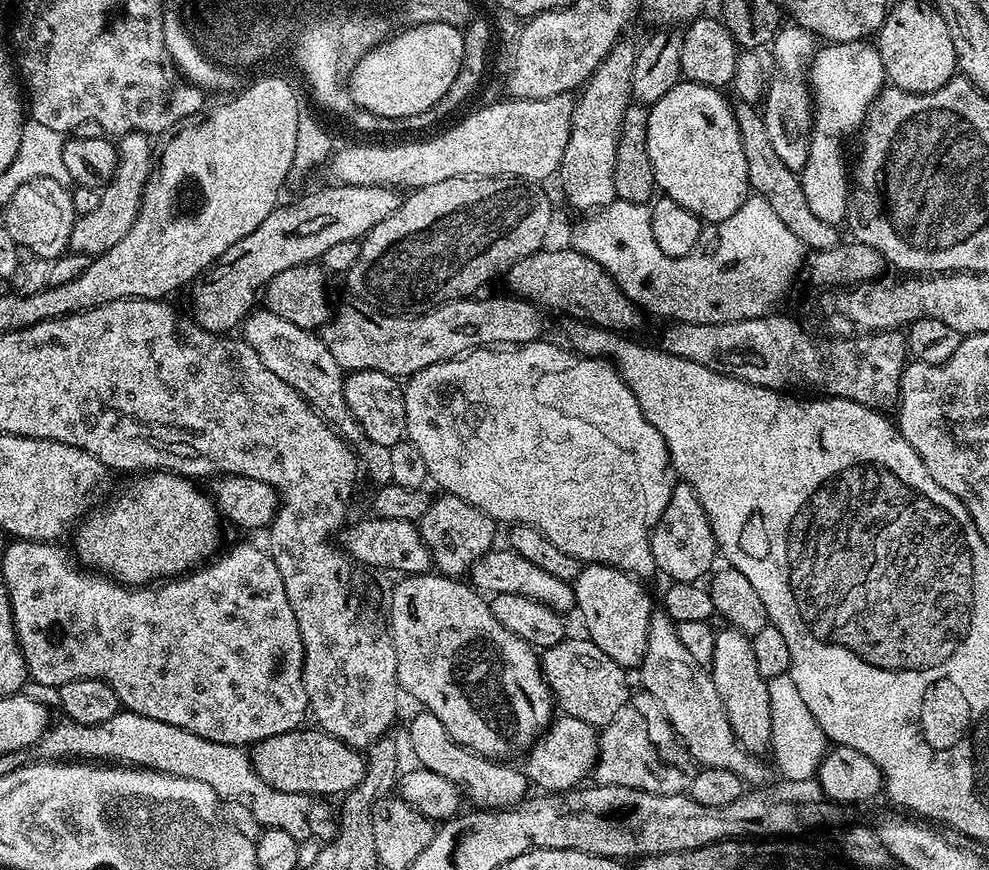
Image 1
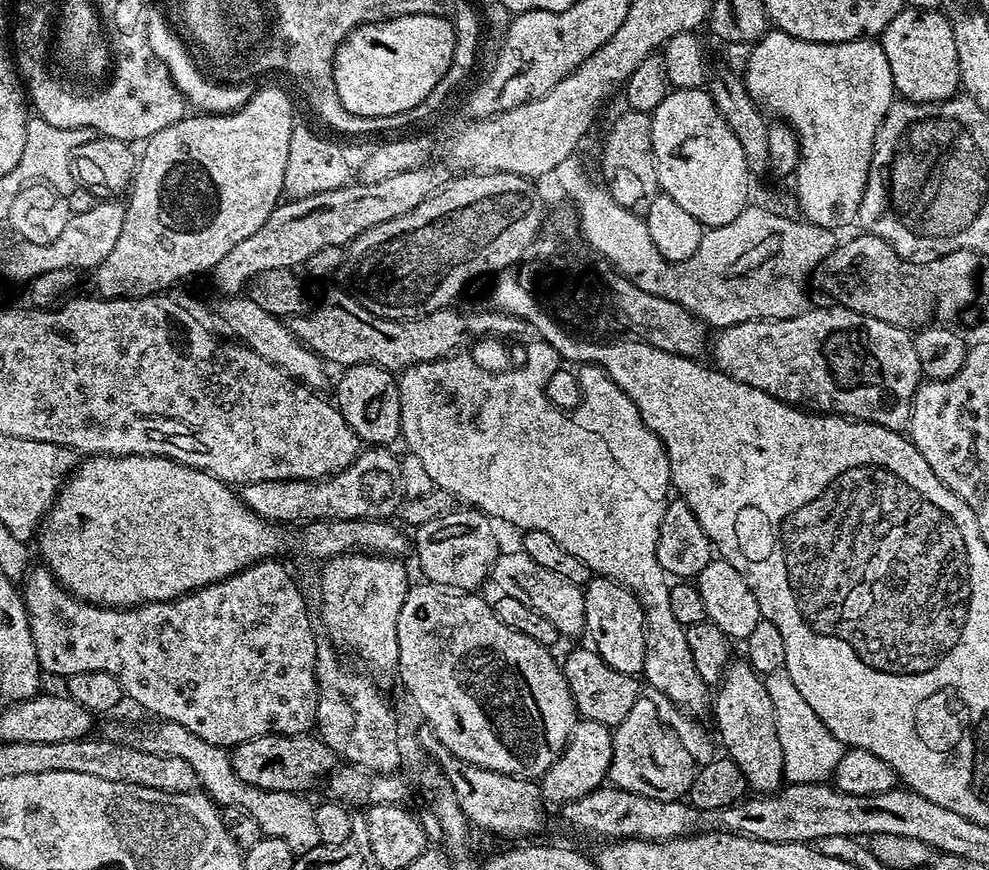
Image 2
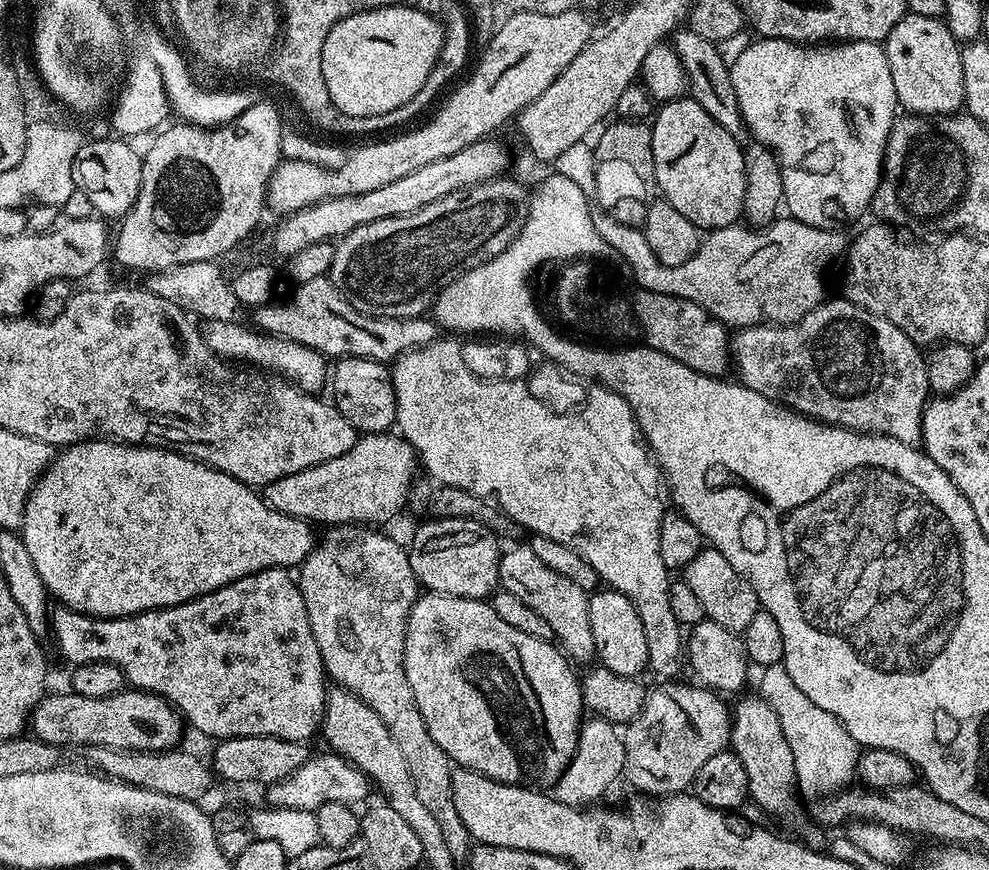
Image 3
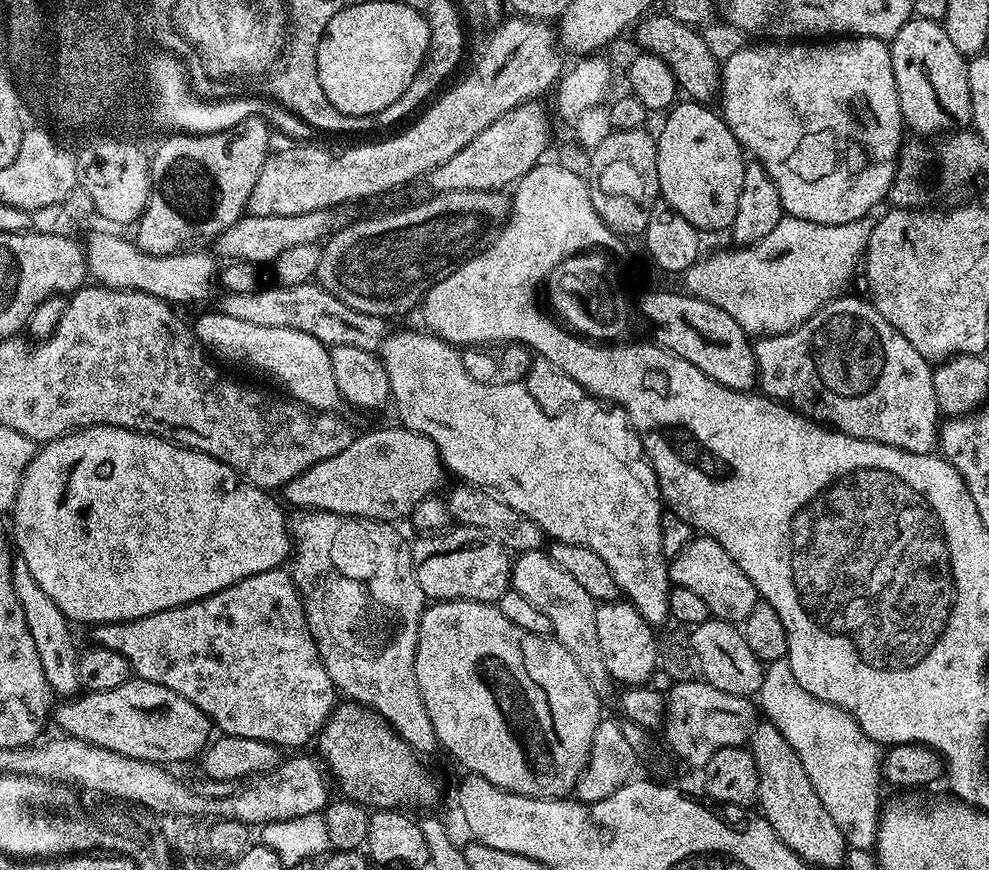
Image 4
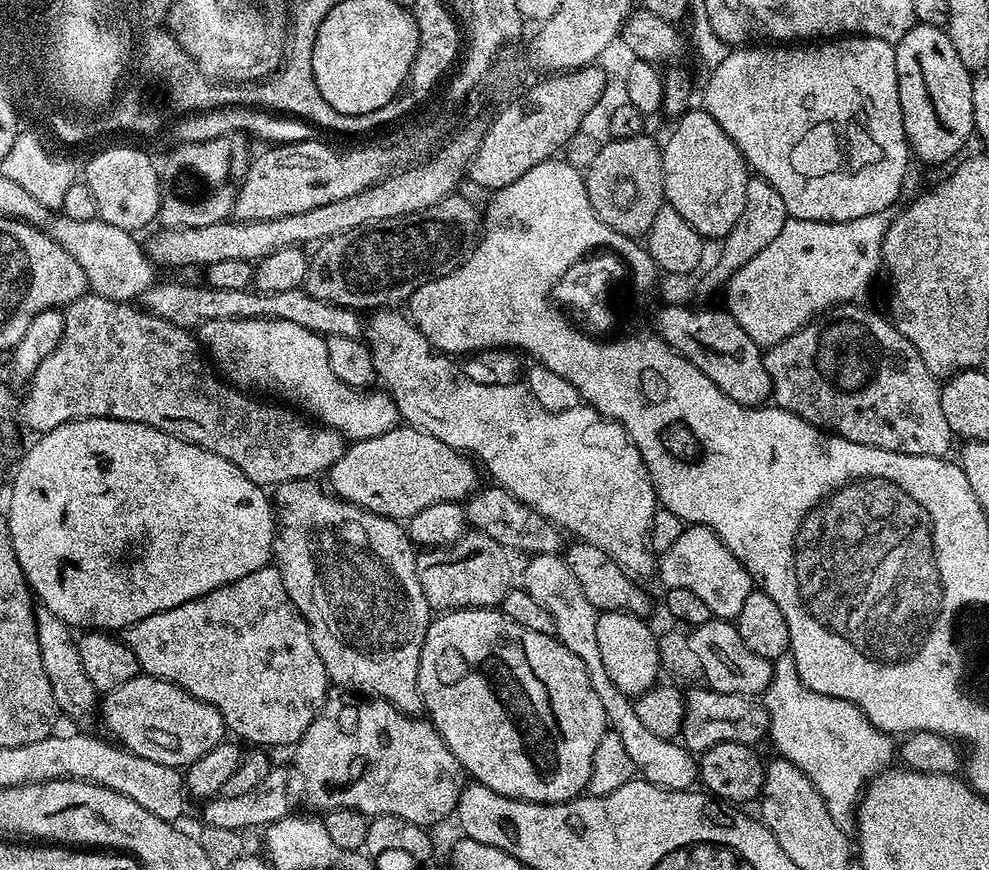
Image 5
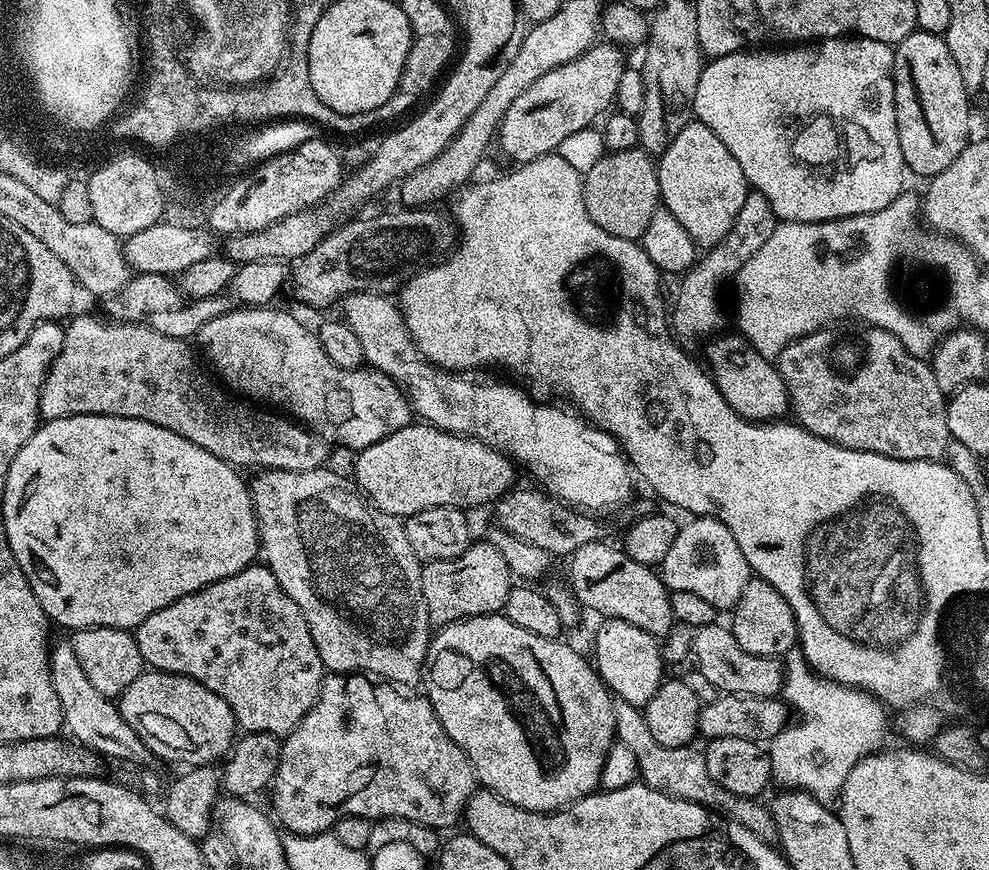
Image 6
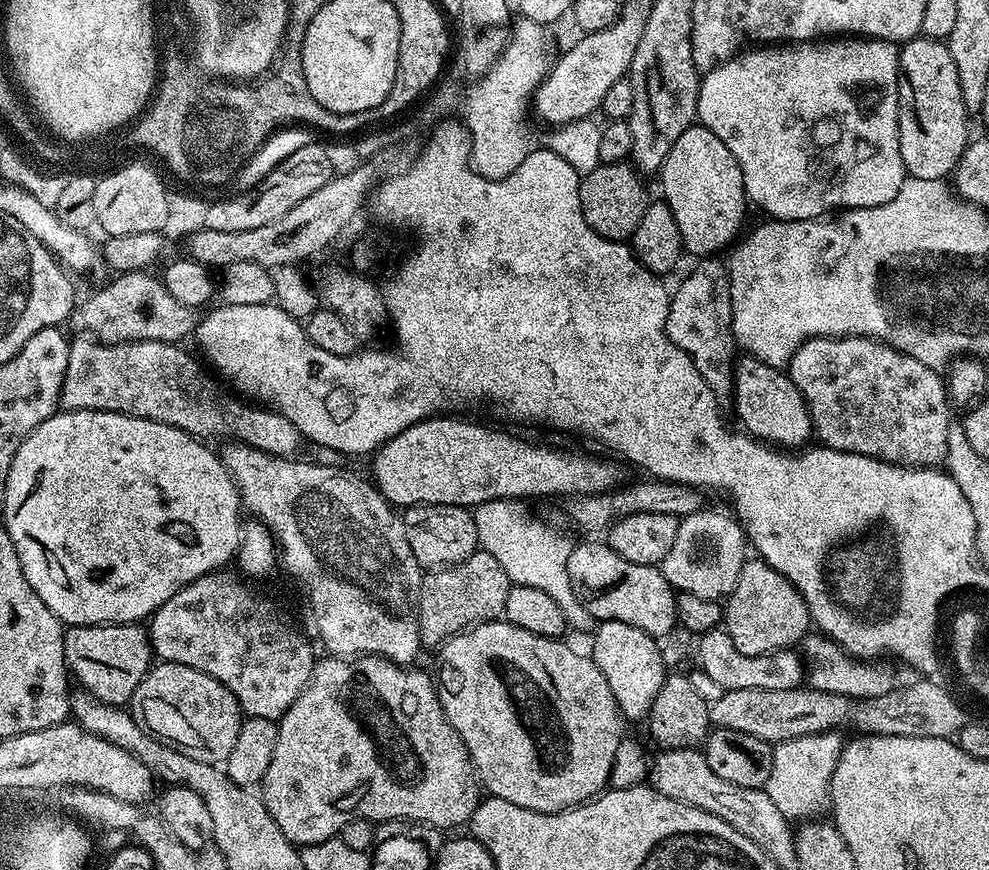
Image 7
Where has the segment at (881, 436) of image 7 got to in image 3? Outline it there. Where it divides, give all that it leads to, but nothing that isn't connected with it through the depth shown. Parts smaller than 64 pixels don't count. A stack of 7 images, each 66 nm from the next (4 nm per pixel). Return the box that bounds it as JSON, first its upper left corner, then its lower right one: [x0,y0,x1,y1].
[730,298,930,446]

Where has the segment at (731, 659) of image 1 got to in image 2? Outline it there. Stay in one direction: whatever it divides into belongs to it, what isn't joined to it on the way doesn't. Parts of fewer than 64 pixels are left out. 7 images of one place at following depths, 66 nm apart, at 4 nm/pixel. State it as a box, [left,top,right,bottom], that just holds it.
[714,658,785,794]

